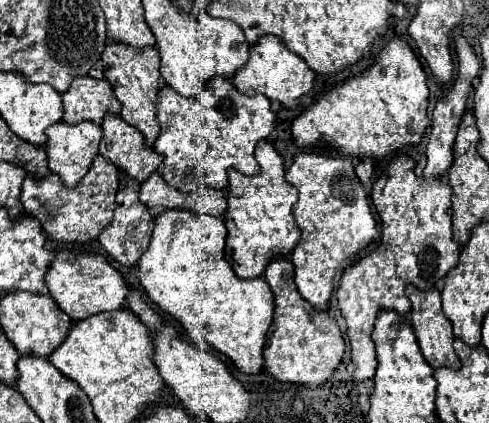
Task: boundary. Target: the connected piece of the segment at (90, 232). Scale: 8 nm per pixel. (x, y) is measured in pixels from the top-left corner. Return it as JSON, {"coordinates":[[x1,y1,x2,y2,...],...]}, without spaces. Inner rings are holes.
{"coordinates":[[98,155,76,189,68,189,54,173,48,173,44,179,26,177,20,193,20,203,24,207,24,215,38,219,50,239,70,245,88,245,96,241,98,235,112,223,116,191,118,169]]}

